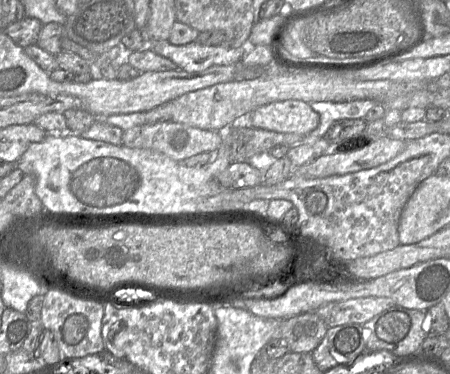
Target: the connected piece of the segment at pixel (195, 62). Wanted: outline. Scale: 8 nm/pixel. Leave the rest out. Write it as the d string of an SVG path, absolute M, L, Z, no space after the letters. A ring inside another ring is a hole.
M160 40L152 42L152 50L172 60L179 69L188 72L204 71L211 66L235 64L245 55L243 47L207 46L198 41L174 45L169 40Z

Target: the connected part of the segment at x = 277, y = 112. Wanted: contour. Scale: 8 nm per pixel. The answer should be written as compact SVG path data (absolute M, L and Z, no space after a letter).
M302 100L276 101L258 107L249 115L252 127L308 135L319 125L320 116Z

